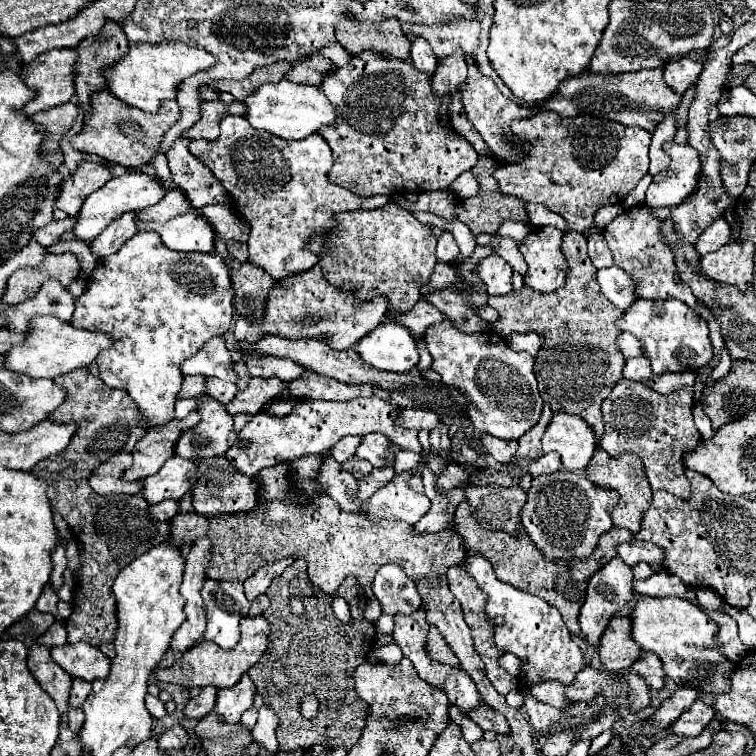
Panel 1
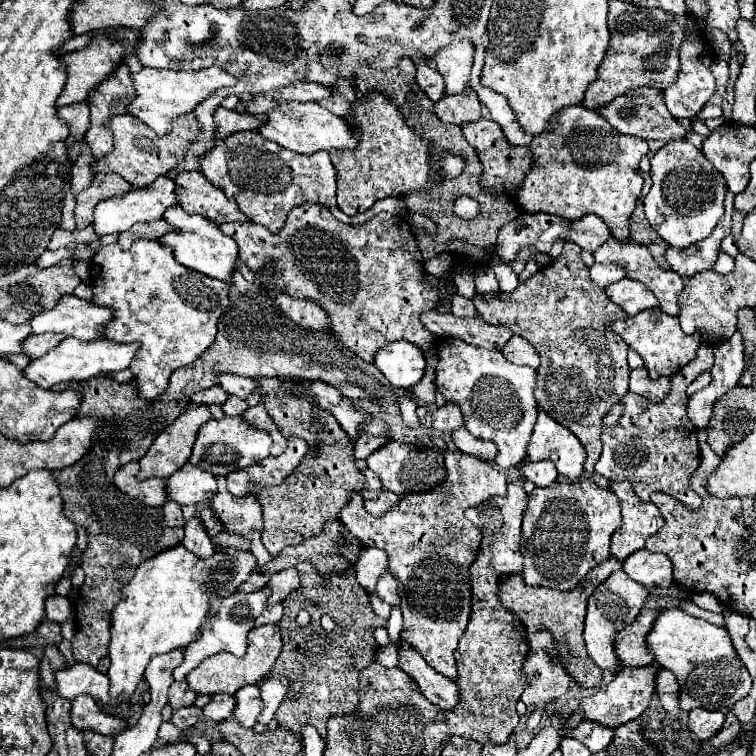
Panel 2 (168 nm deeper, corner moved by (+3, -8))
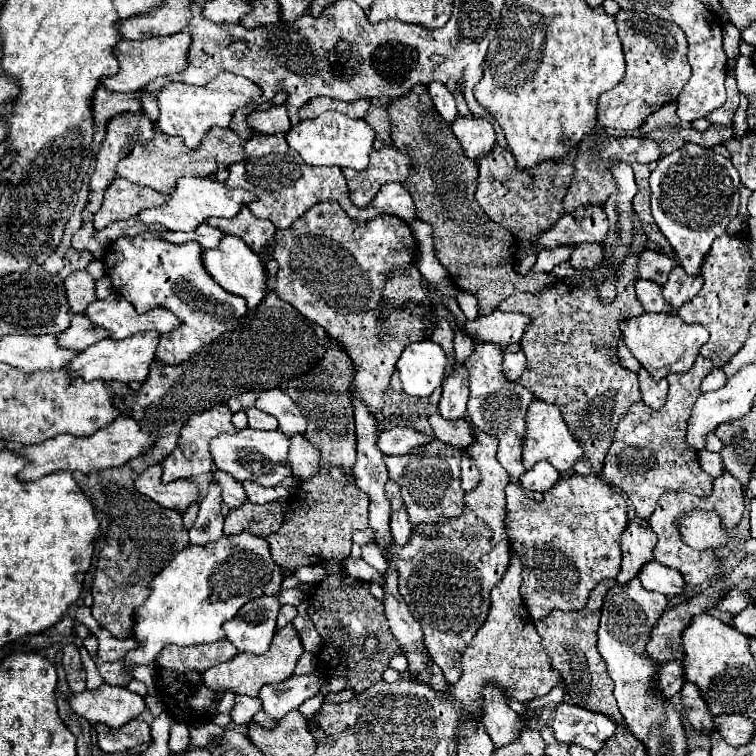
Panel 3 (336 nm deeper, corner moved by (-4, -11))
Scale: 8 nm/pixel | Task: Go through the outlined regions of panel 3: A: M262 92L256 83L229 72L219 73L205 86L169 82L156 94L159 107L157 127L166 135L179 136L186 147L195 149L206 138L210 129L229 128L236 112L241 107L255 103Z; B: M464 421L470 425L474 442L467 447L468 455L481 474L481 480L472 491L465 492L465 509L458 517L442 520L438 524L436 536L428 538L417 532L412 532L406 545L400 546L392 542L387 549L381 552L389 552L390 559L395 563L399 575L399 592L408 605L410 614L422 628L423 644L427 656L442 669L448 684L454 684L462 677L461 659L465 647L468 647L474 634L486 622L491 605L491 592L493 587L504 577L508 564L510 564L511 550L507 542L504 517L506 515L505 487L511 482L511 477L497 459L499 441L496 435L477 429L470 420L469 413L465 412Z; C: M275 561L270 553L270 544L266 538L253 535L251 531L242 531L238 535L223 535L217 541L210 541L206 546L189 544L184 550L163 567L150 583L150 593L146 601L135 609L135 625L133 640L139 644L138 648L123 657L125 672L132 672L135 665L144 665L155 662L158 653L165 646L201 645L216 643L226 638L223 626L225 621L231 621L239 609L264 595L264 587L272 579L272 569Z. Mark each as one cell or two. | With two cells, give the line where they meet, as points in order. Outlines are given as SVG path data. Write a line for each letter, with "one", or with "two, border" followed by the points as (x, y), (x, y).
A: one
B: one
C: one

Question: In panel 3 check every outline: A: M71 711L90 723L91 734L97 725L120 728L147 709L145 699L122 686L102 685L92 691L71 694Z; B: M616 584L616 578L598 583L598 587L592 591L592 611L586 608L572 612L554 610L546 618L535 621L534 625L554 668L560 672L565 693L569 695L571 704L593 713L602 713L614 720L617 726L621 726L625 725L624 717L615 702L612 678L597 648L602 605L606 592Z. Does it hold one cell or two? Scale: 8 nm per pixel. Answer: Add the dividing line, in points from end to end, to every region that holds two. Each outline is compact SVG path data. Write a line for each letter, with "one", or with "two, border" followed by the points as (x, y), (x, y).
A: one
B: one

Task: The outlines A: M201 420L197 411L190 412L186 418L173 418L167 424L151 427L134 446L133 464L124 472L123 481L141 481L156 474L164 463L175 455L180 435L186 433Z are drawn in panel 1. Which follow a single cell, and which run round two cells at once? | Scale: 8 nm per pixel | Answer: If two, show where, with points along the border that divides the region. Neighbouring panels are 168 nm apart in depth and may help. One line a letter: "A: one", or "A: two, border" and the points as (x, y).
A: one

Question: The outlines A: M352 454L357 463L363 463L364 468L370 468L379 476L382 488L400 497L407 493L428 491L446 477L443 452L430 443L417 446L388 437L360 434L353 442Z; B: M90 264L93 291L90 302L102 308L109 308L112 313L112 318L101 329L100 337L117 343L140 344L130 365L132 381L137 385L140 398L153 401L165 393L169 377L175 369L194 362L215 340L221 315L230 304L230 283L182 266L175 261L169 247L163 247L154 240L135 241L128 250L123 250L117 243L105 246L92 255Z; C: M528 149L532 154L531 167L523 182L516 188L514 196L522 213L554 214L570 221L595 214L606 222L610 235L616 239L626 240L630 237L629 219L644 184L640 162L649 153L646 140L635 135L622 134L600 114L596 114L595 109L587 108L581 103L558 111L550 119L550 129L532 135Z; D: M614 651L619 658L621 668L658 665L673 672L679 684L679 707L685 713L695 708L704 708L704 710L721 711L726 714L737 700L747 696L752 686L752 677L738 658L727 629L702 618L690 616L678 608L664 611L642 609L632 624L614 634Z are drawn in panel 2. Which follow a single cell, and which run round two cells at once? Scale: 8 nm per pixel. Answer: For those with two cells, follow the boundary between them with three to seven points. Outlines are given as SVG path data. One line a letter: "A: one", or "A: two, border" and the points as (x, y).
A: two, border (389, 438), (376, 449), (363, 462)
B: one
C: one
D: two, border (660, 611), (644, 638), (646, 649), (652, 655), (654, 664)

